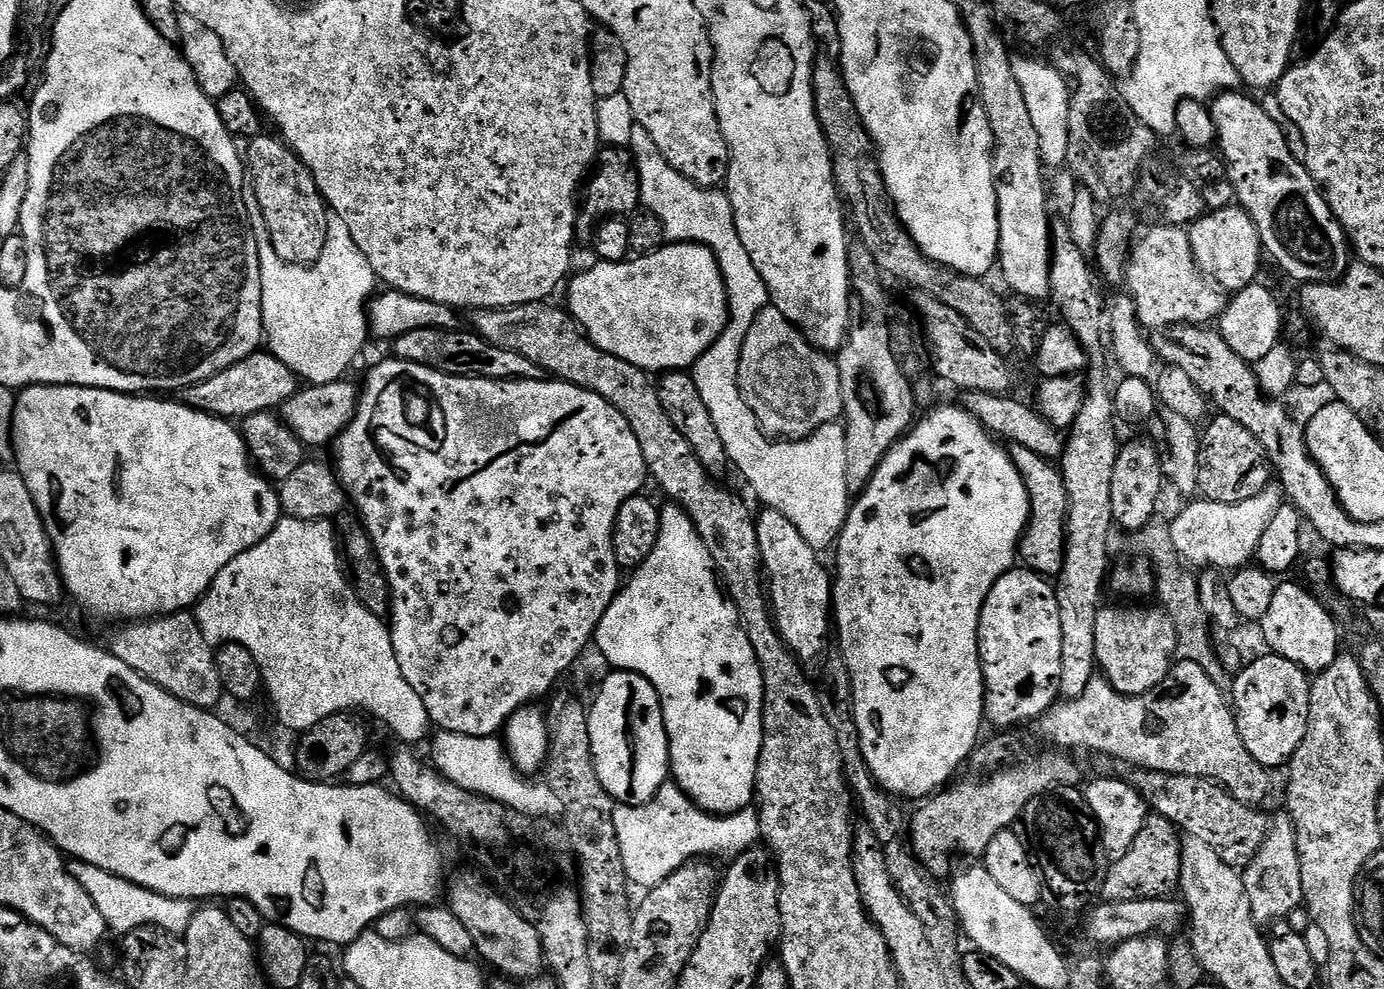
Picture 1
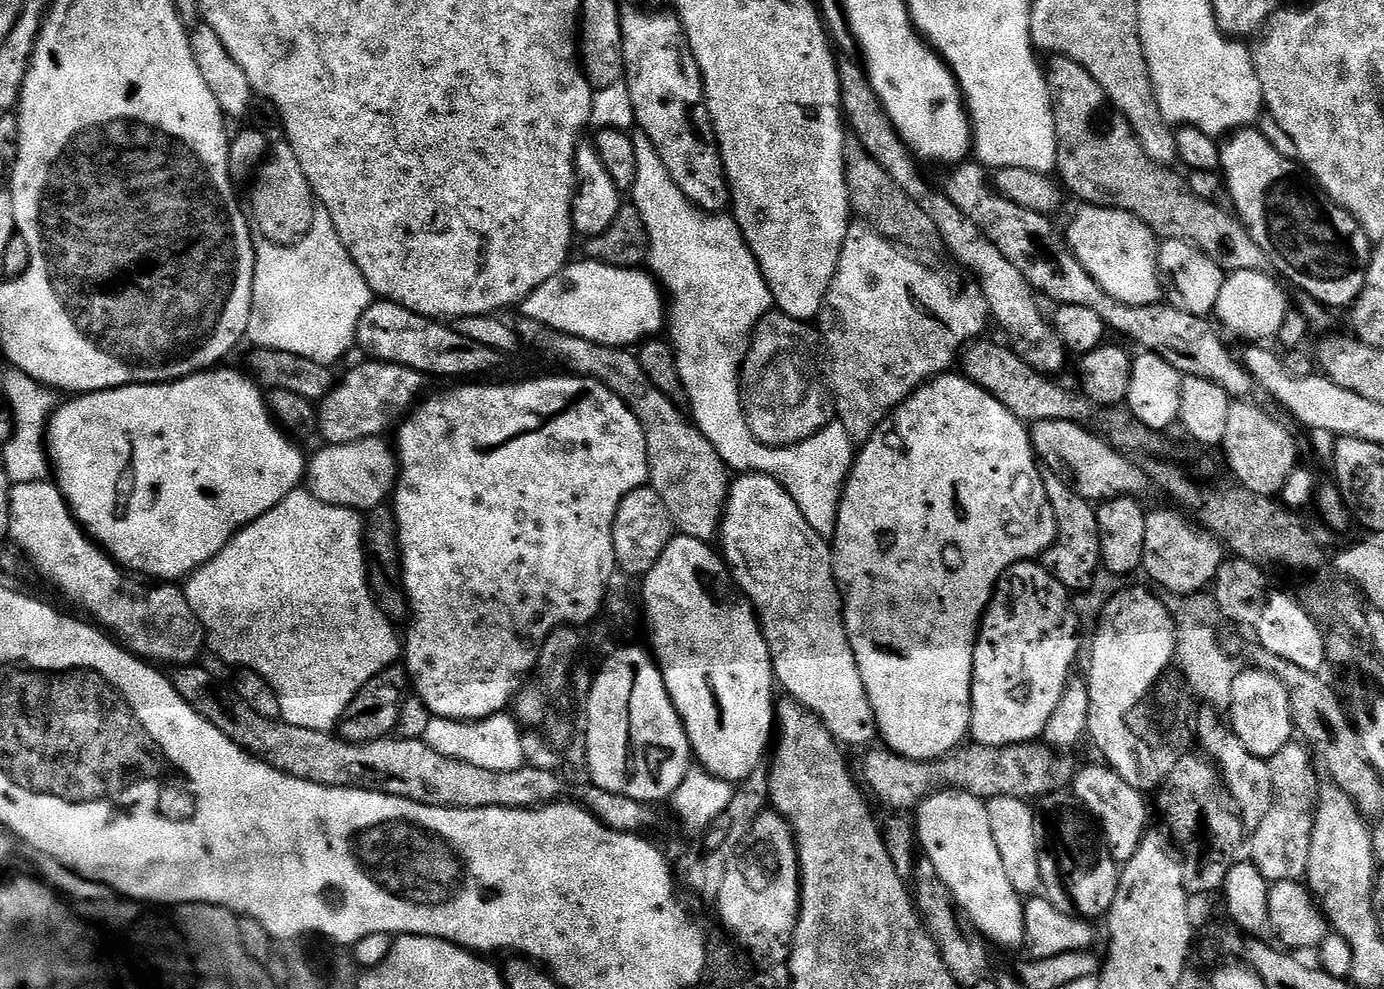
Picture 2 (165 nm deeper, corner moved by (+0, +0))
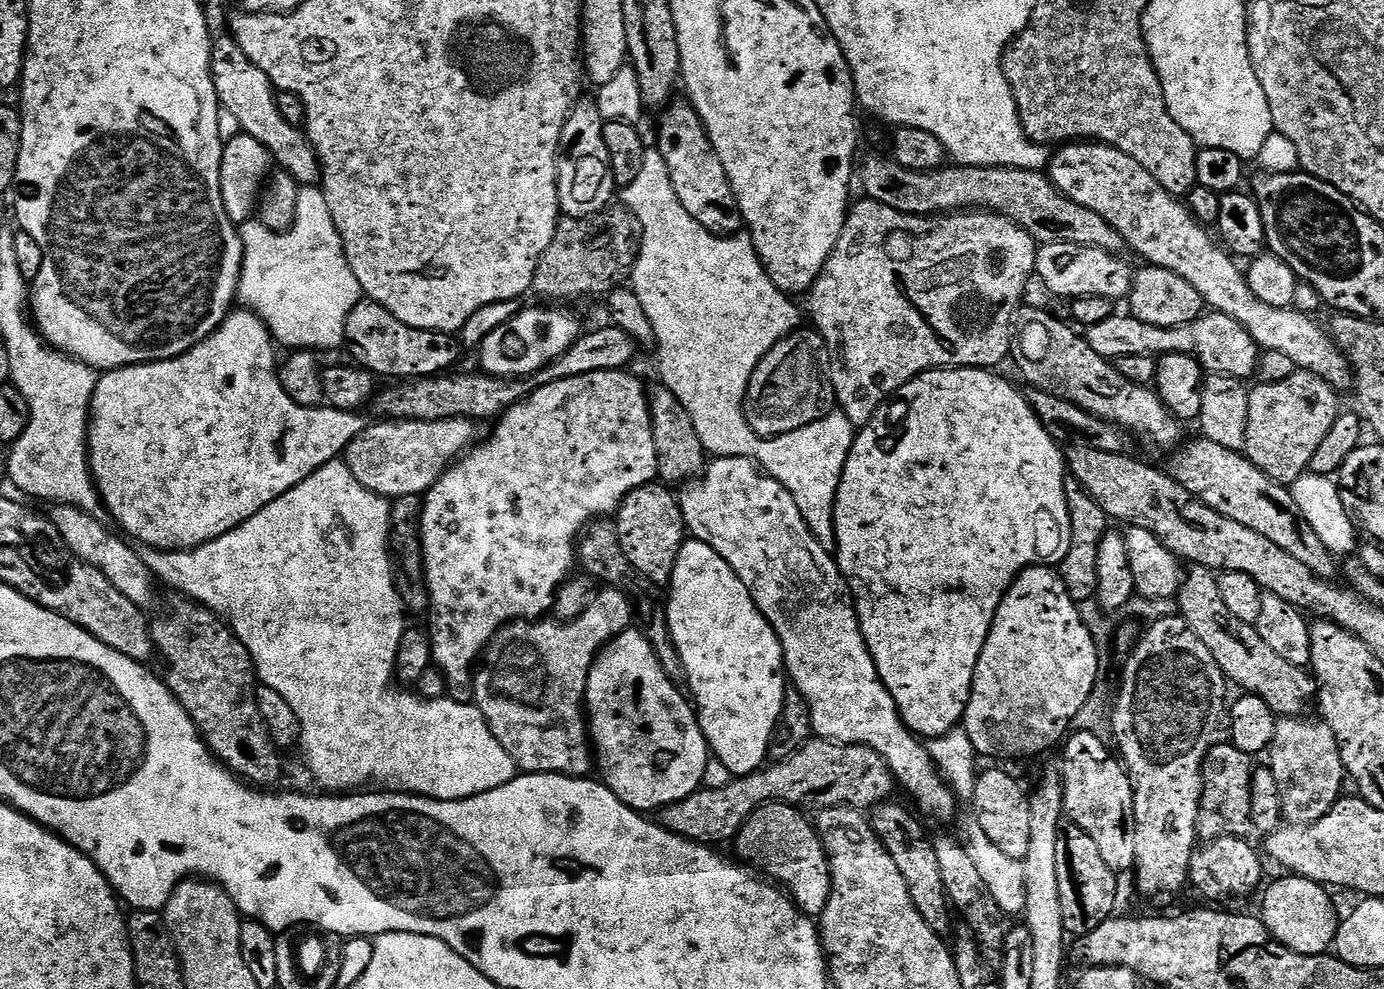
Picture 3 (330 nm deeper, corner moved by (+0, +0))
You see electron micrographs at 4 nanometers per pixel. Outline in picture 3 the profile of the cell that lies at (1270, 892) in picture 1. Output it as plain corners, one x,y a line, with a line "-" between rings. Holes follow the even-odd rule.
1305,718
1277,719
1272,746
1267,753
1267,767
1274,774
1274,782
1280,787
1282,817
1289,825
1307,826
1325,816
1337,800
1341,799
1340,787
1346,784
1344,763
1340,747
1330,726

